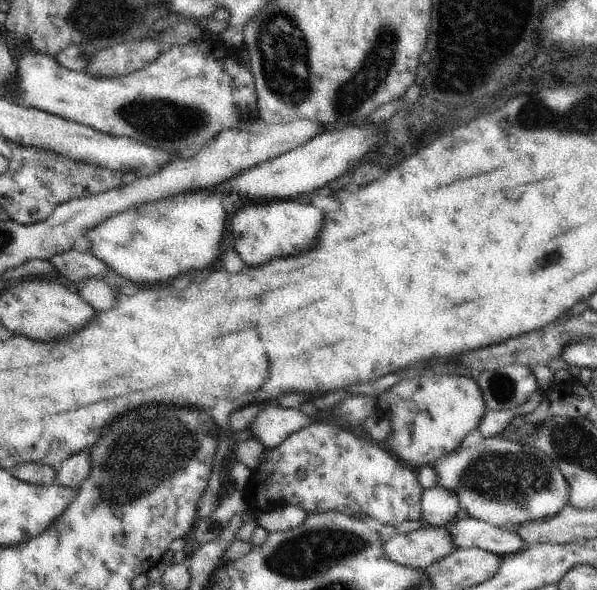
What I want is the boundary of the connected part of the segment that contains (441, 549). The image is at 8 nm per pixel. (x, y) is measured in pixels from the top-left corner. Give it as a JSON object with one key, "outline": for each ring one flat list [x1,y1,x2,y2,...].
{"outline":[[424,525,408,534,397,534,383,543,389,559,417,570,431,571,440,560,447,558,458,548,448,526]]}

